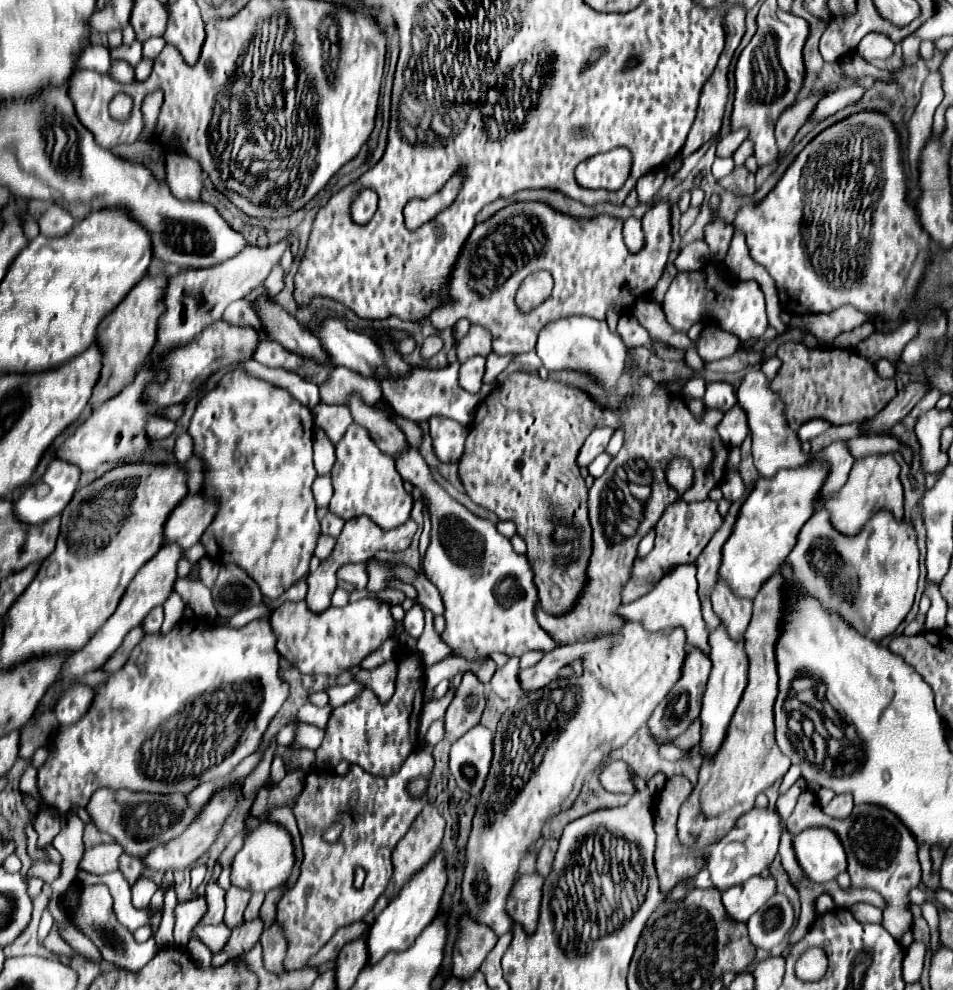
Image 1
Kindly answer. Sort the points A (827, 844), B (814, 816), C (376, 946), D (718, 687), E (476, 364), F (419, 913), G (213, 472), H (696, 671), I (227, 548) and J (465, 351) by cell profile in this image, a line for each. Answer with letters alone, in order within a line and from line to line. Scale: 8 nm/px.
A
B
C F
D
E
G I
H
J

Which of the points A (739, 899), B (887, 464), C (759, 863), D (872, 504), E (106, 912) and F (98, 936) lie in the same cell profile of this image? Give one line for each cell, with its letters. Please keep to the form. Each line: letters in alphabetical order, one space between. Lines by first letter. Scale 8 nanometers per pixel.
A
B D
C
E F

